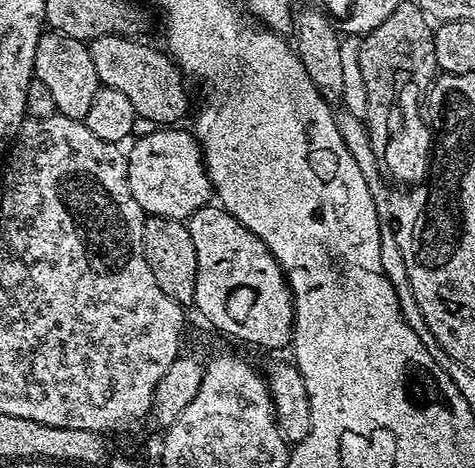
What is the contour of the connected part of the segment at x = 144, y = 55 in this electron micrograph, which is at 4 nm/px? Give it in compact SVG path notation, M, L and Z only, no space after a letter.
M102 36L90 41L89 47L93 58L93 70L97 70L100 85L113 90L121 90L129 102L133 102L133 110L140 121L148 120L151 126L171 126L187 112L187 84L184 73L179 71L179 65L167 55L166 51L150 48L147 44L126 36Z

